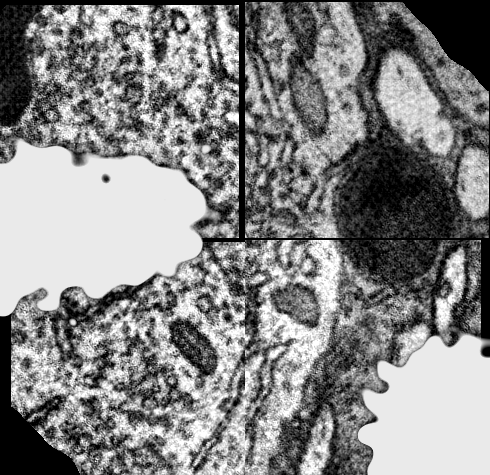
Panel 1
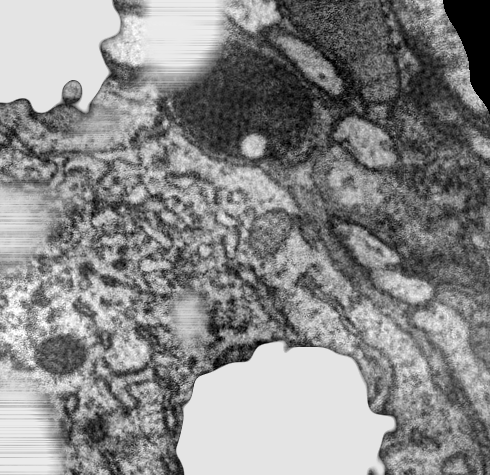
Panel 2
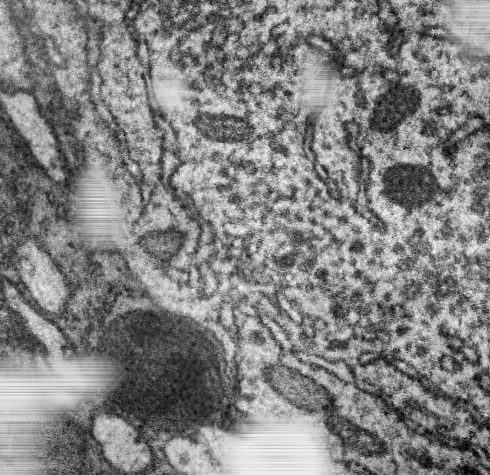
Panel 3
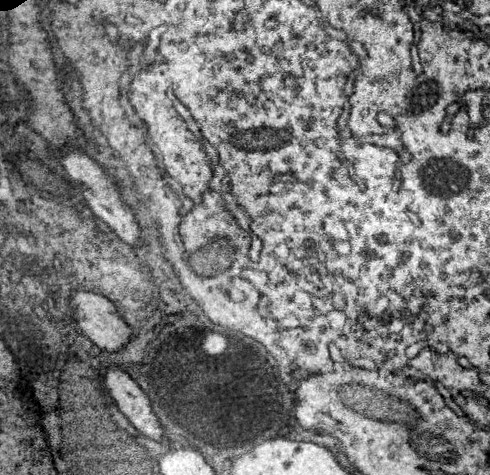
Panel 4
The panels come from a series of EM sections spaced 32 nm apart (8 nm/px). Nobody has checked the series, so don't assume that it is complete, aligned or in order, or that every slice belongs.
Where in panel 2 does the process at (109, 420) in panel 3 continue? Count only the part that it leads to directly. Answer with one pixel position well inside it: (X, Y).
(255, 9)

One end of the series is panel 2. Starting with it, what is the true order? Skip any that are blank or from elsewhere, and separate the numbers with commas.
2, 4, 1, 3

